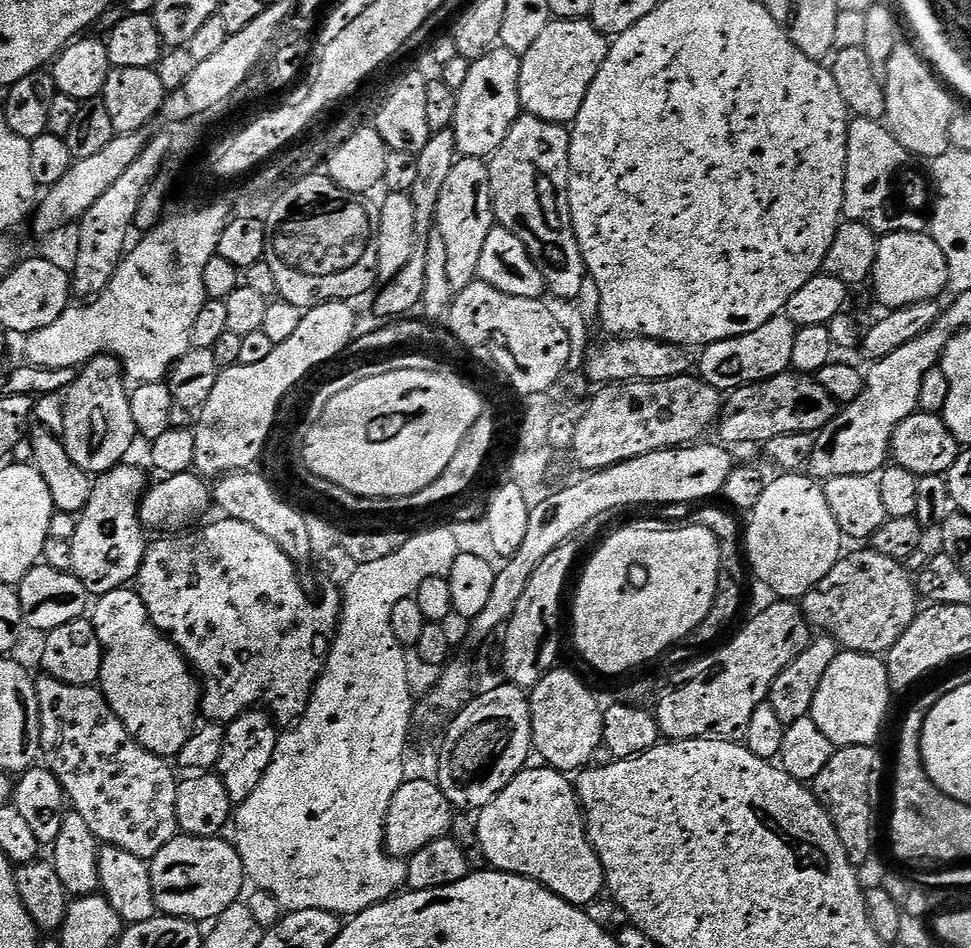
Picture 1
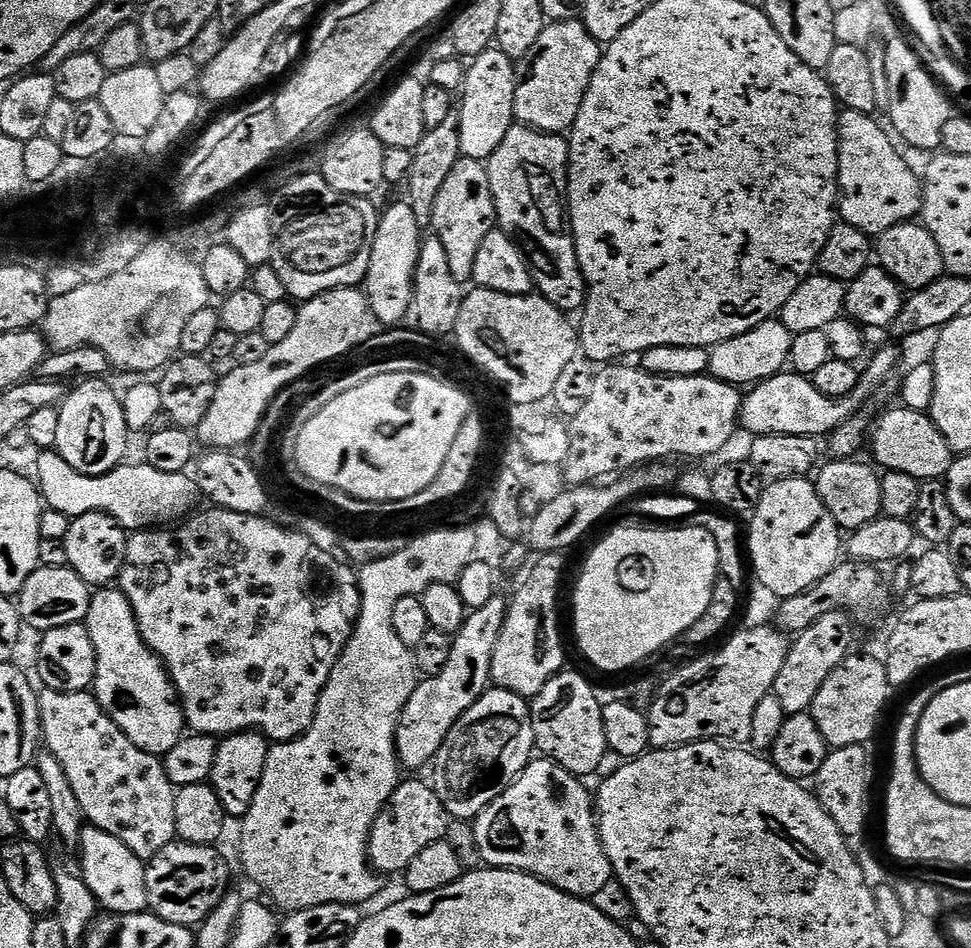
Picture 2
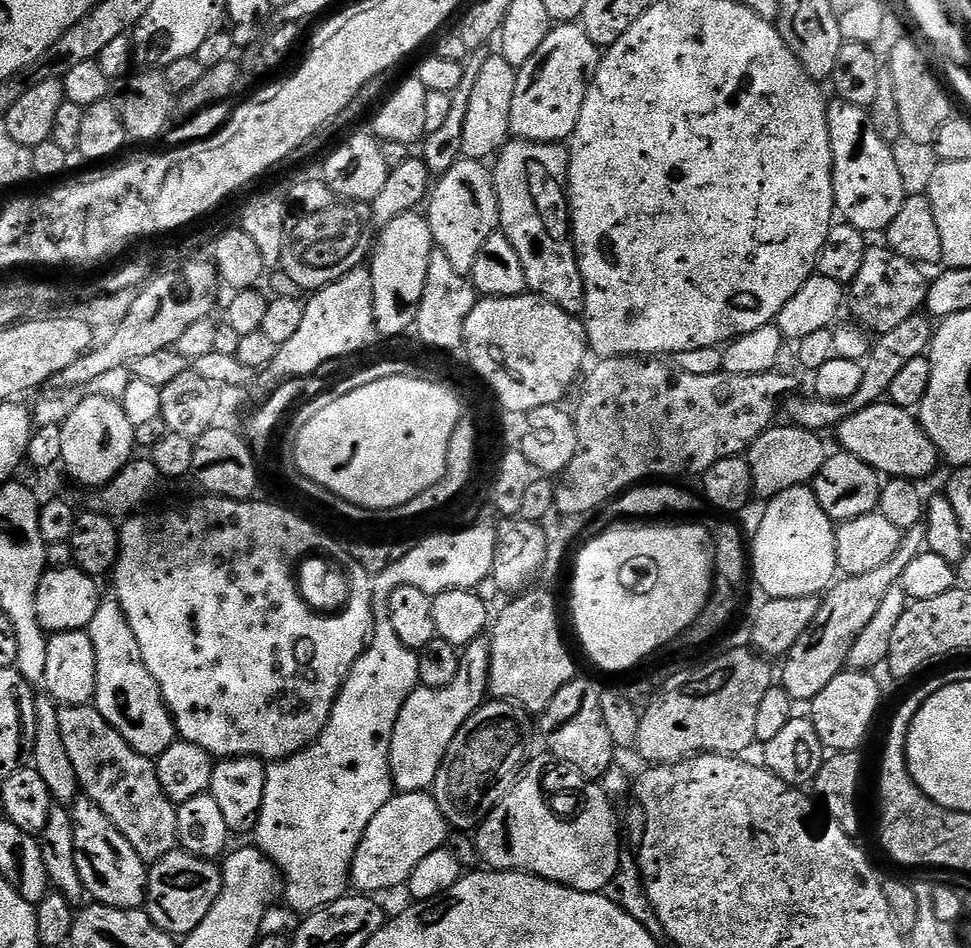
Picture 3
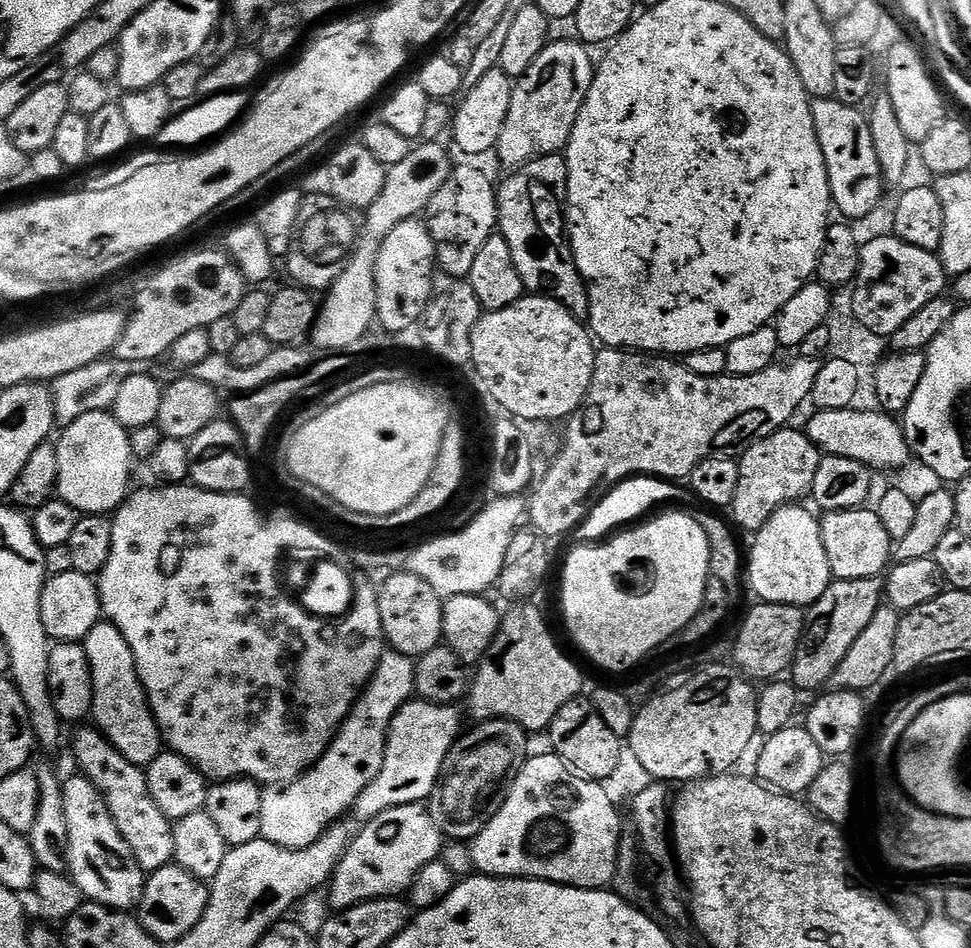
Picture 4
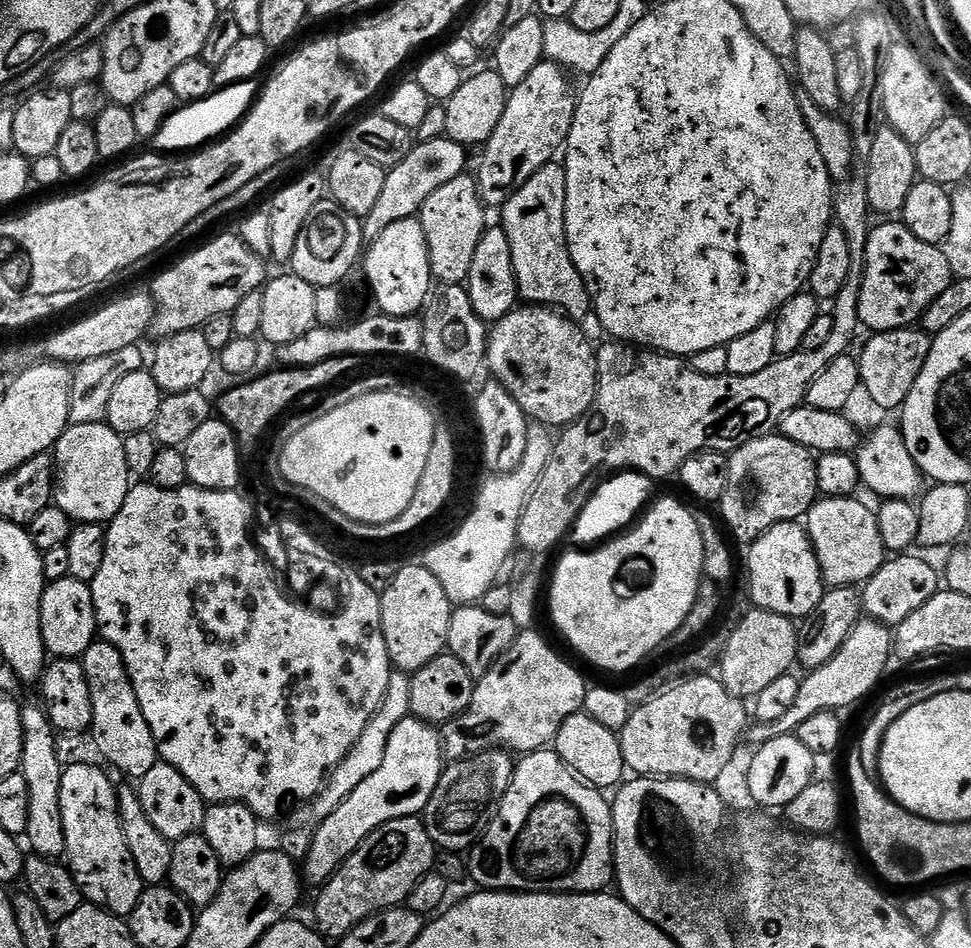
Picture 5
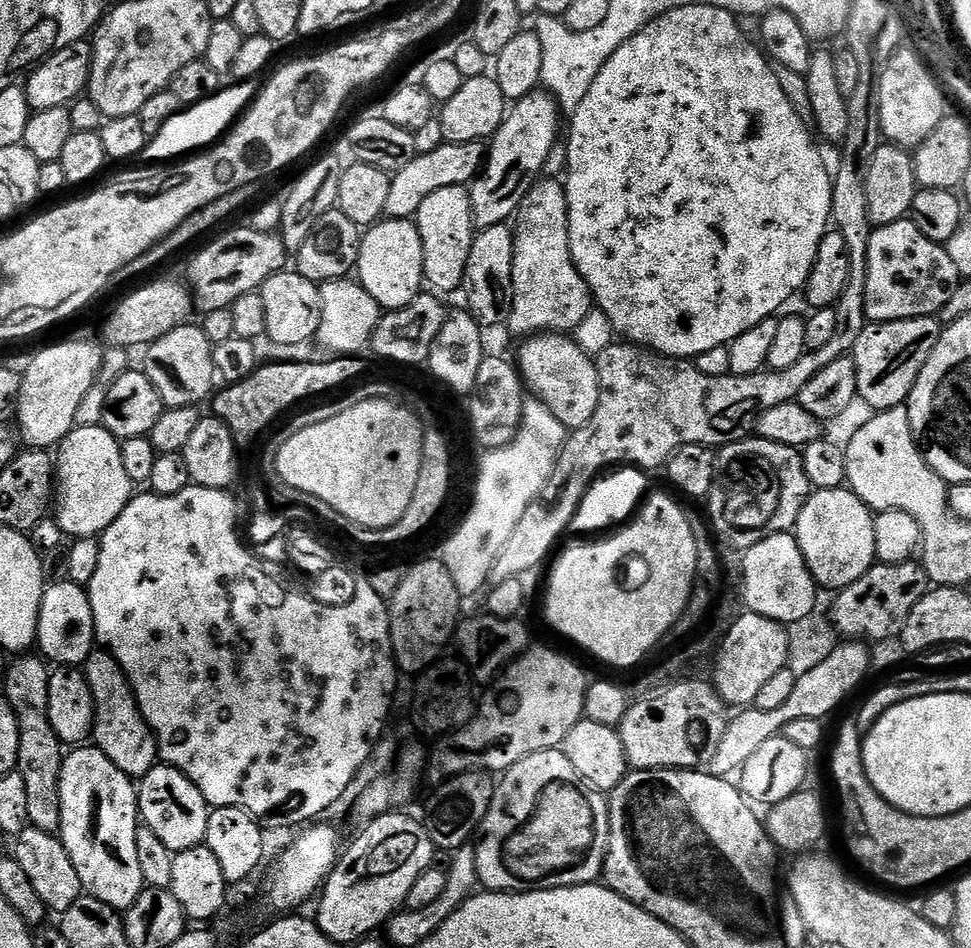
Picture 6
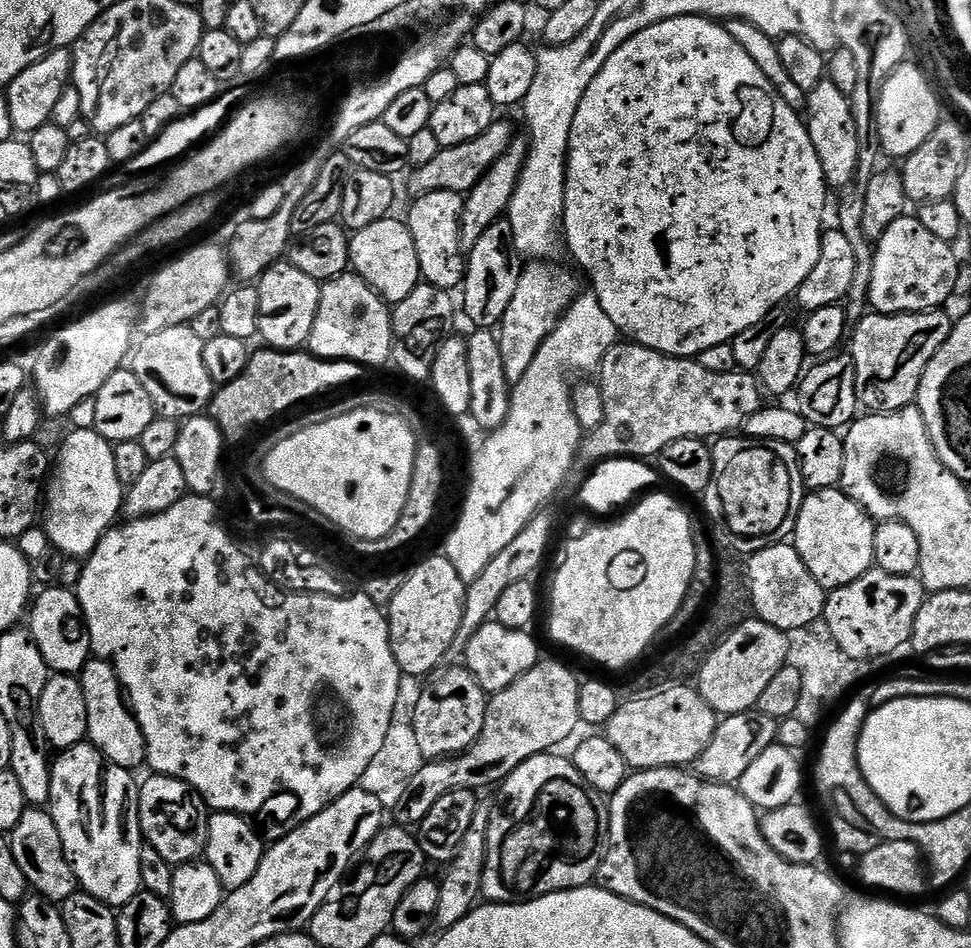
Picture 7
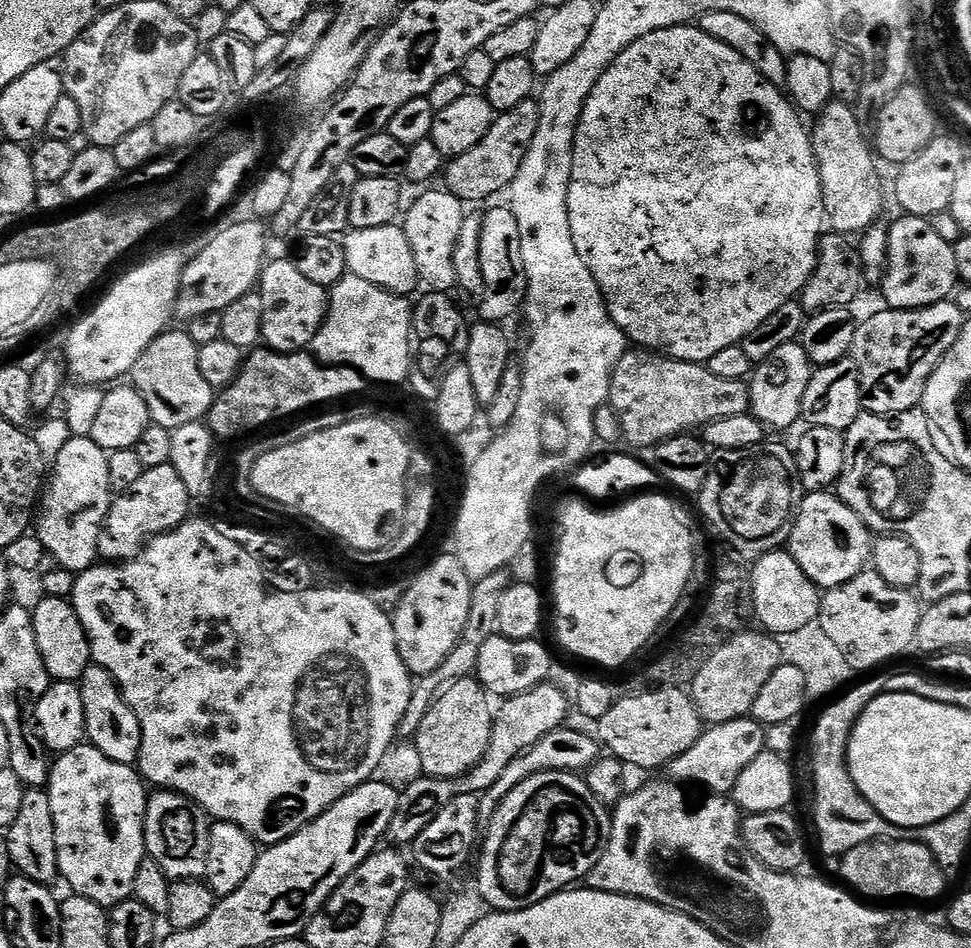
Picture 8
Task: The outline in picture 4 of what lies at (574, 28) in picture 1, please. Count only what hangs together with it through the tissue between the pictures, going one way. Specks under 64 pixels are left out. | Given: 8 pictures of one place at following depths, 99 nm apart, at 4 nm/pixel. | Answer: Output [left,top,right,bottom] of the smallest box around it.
[494,39,596,170]

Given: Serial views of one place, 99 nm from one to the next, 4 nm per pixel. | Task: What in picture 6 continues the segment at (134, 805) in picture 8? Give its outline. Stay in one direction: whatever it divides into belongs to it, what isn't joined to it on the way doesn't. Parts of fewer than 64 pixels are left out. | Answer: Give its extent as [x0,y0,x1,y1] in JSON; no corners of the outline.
[58,746,146,910]

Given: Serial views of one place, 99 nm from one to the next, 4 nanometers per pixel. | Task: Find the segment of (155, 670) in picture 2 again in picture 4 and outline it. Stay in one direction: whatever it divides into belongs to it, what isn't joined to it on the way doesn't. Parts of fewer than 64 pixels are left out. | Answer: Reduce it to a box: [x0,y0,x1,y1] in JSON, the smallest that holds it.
[82,622,162,766]

